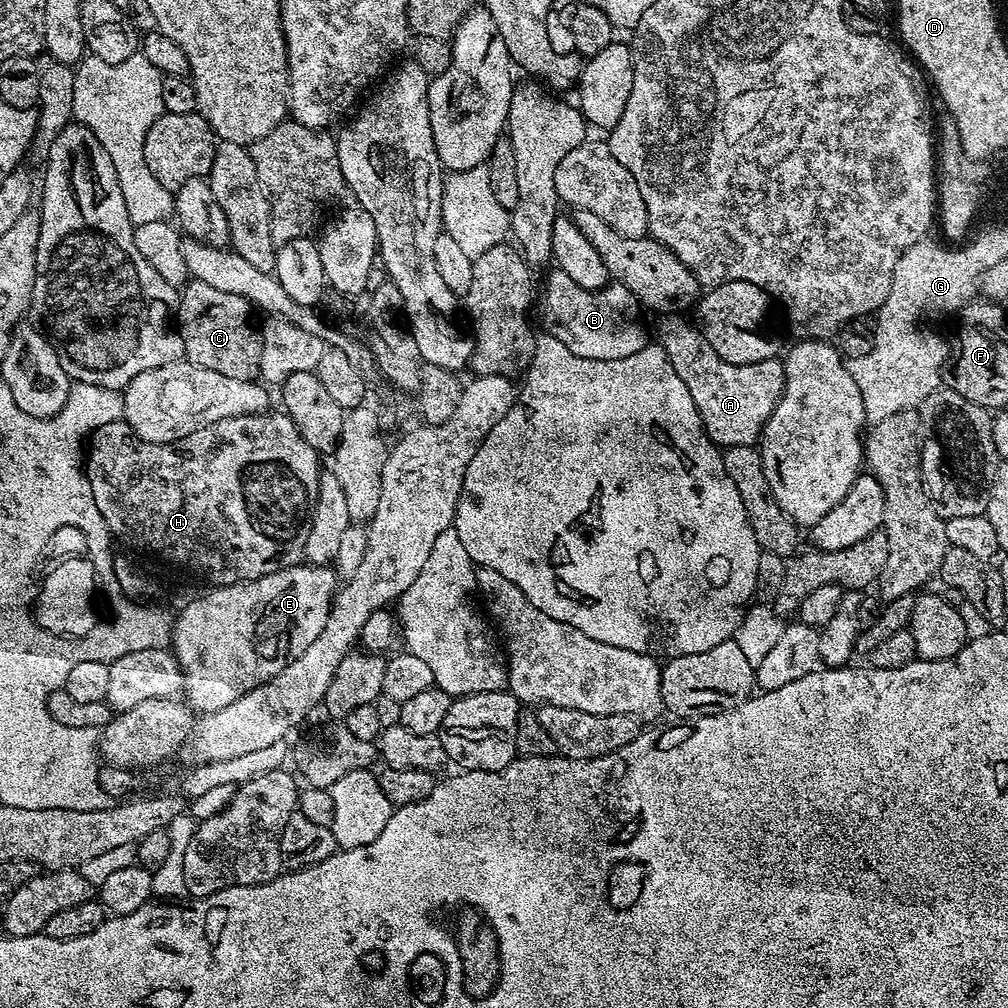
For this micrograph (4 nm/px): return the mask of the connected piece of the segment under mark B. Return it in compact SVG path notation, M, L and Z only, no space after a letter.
M553 267L552 273L544 280L544 328L547 335L558 338L558 342L566 350L570 350L573 356L578 358L590 358L591 360L617 360L618 358L630 358L636 356L638 350L649 347L650 336L644 333L644 328L638 321L632 320L632 315L638 309L638 301L626 286L609 282L604 288L599 288L597 292L586 290L578 286L560 268Z

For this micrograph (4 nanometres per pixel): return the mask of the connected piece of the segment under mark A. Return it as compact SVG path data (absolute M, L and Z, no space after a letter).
M669 312L659 317L660 325L656 328L658 347L666 350L668 364L674 366L676 378L683 382L686 390L690 390L690 398L694 398L694 406L698 406L698 414L704 423L704 433L711 438L712 443L721 449L730 446L755 445L764 431L766 422L774 410L774 406L784 393L784 361L777 358L766 362L754 362L753 364L731 364L714 351L714 346L706 342L706 338L700 333L699 327L687 315L680 312Z

